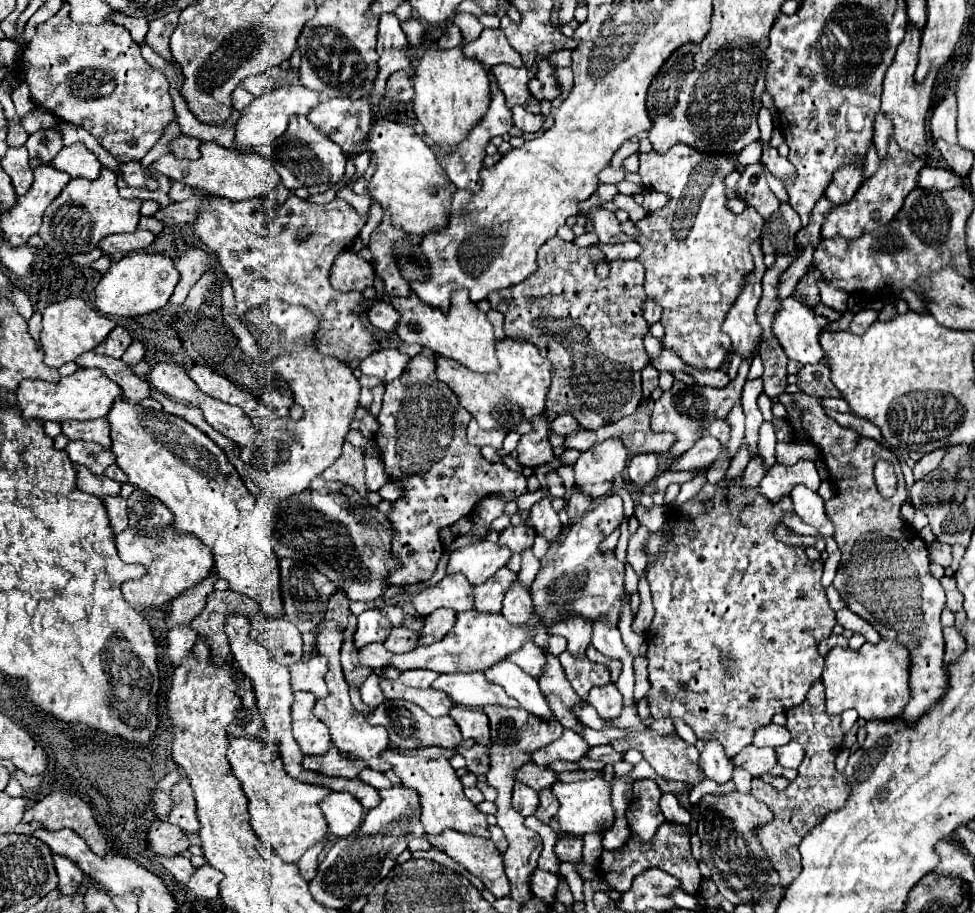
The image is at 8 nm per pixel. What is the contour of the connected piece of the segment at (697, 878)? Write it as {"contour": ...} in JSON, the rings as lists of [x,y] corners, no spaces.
{"contour":[[[662,823],[656,831],[656,835],[648,841],[642,841],[638,835],[632,833],[632,837],[616,851],[602,851],[600,861],[598,861],[598,875],[600,879],[614,891],[626,893],[632,885],[632,879],[640,875],[646,869],[662,869],[680,881],[680,889],[688,895],[698,895],[702,887],[702,875],[698,869],[698,861],[692,857],[690,851],[690,833],[686,825],[680,823]]]}

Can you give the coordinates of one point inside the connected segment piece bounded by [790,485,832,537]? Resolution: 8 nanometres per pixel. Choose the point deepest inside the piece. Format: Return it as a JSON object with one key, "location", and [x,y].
{"location":[808,505]}

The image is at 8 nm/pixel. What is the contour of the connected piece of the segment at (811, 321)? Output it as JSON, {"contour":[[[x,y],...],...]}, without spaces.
{"contour":[[[784,299],[780,311],[774,315],[772,331],[780,345],[784,347],[788,359],[796,359],[802,365],[806,363],[820,363],[824,353],[818,343],[818,333],[824,329],[826,323],[820,323],[820,317],[812,309],[796,307],[794,299]]]}

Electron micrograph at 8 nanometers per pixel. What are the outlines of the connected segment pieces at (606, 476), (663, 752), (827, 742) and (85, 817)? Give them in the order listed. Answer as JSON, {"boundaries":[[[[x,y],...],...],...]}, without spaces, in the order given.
{"boundaries":[[[[610,437],[584,451],[574,463],[576,485],[590,497],[602,497],[612,489],[612,481],[628,463],[628,449],[618,437]]],[[[620,729],[626,733],[626,739],[618,739],[618,741],[612,741],[612,747],[620,753],[626,753],[628,749],[638,749],[644,759],[652,765],[652,769],[662,775],[664,779],[674,779],[674,781],[684,781],[688,785],[688,789],[692,789],[696,783],[700,783],[704,779],[704,775],[700,773],[700,767],[698,767],[698,757],[700,757],[700,751],[694,747],[694,745],[688,745],[684,739],[680,739],[678,735],[660,735],[658,731],[654,729],[646,729],[646,731],[636,731],[636,729]]],[[[816,681],[812,689],[808,691],[808,697],[802,705],[790,709],[786,713],[785,727],[791,734],[793,741],[804,747],[806,757],[800,765],[798,777],[790,783],[790,789],[778,793],[768,783],[764,783],[760,777],[752,779],[752,795],[768,805],[768,809],[774,813],[774,819],[766,825],[756,827],[756,837],[770,859],[774,871],[780,875],[780,885],[786,889],[798,875],[800,875],[800,853],[798,843],[814,825],[818,825],[824,817],[824,813],[840,809],[850,793],[850,785],[846,783],[844,775],[836,771],[834,759],[842,747],[842,729],[840,729],[840,715],[828,717],[824,709],[824,685],[822,681]]],[[[52,791],[46,797],[42,797],[40,801],[36,801],[36,805],[24,813],[22,821],[24,823],[36,821],[44,829],[68,827],[68,829],[76,831],[90,845],[90,849],[96,855],[106,853],[106,839],[94,821],[92,809],[88,807],[88,803],[84,803],[76,795]]]]}

